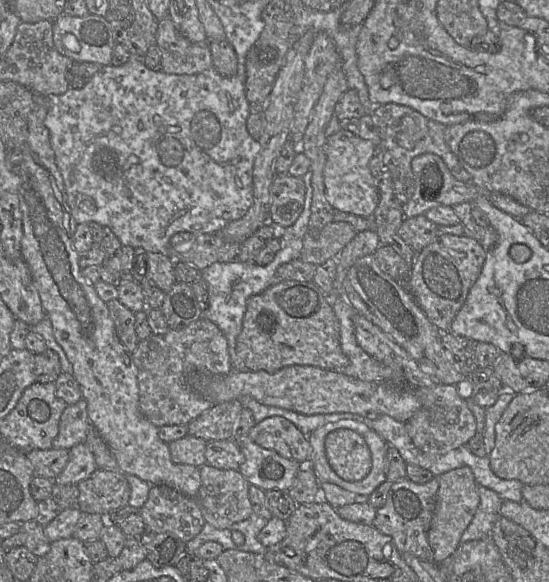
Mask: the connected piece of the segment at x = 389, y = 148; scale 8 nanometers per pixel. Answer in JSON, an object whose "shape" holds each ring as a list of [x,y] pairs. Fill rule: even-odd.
{"shape":[[[393,103],[373,106],[369,112],[381,137],[377,152],[382,155],[383,163],[391,174],[394,195],[400,206],[407,203],[414,194],[415,179],[411,162],[415,157],[423,154],[430,153],[441,157],[455,179],[466,184],[471,183],[471,175],[462,167],[446,142],[446,126],[424,117],[409,107]]]}

